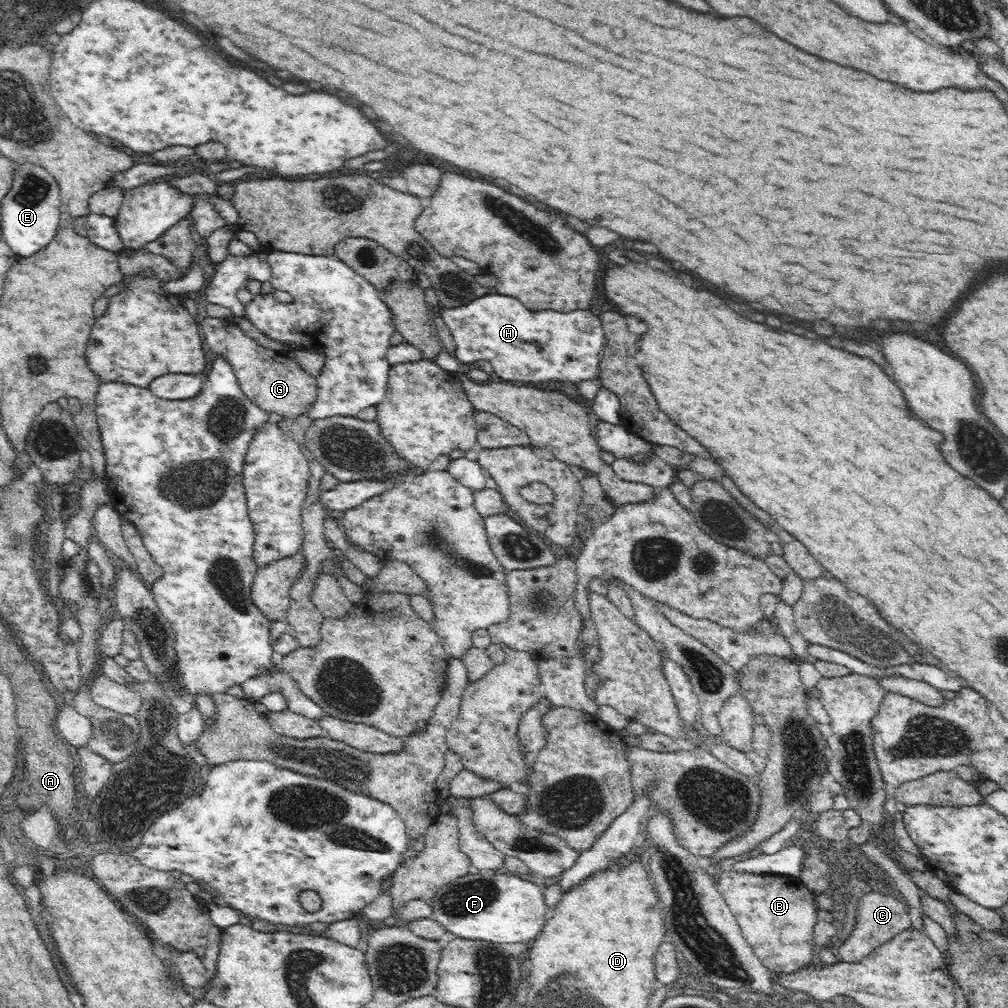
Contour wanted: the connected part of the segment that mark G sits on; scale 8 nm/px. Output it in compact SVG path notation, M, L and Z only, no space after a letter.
M208 318L199 324L204 334L203 342L216 354L222 354L223 360L229 362L241 392L254 401L266 413L278 413L286 419L305 415L307 408L316 401L317 379L304 373L302 369L286 356L258 346L238 326L232 322L222 322L218 318Z

